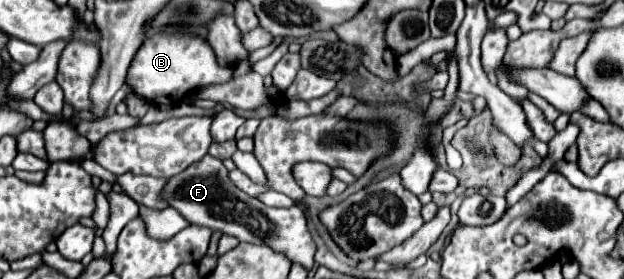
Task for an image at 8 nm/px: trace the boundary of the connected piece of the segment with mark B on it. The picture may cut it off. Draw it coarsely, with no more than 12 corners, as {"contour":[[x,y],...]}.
{"contour":[[148,33],[126,85],[152,105],[226,83],[206,39]]}

